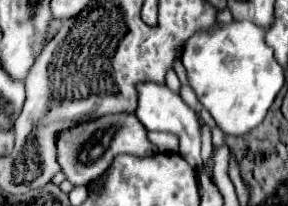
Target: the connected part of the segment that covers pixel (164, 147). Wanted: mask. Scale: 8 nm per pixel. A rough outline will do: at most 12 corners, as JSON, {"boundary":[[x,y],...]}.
{"boundary":[[170,133],[152,135],[162,153],[178,153],[178,141]]}

